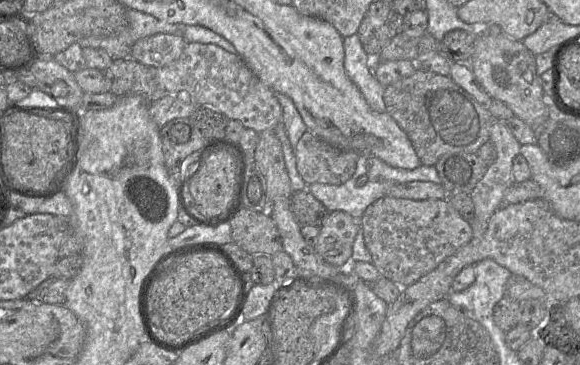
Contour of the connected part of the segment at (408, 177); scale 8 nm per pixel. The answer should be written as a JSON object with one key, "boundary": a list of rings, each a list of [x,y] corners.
{"boundary":[[[359,156],[356,170],[348,181],[340,185],[315,183],[308,185],[308,190],[329,212],[343,211],[359,220],[367,207],[386,196],[387,191],[392,186],[413,181],[430,181],[436,184],[442,184],[434,166],[421,164],[413,170],[408,170],[392,167],[376,157]]]}

